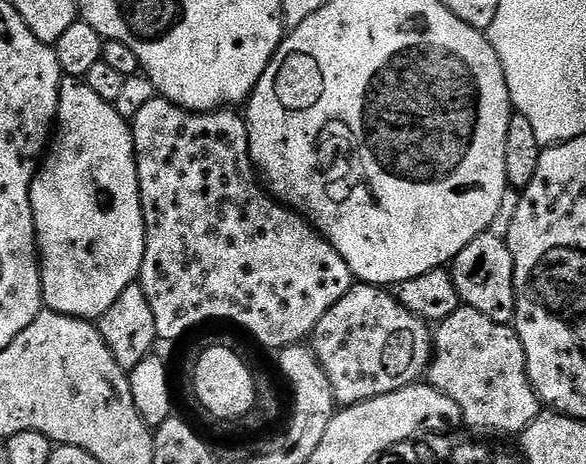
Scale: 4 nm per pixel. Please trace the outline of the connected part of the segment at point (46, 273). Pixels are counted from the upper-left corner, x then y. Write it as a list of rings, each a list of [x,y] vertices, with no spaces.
[[[65,76],[59,90],[59,106],[55,121],[55,135],[47,149],[47,159],[38,167],[37,176],[31,186],[31,210],[35,218],[35,234],[37,235],[37,250],[41,261],[41,298],[44,307],[50,312],[58,312],[64,316],[74,316],[80,320],[100,321],[107,310],[115,303],[115,298],[127,290],[141,275],[141,263],[145,253],[145,223],[141,209],[141,191],[137,177],[137,159],[133,149],[133,130],[130,121],[124,120],[117,113],[114,105],[103,102],[91,86],[80,76]]]

